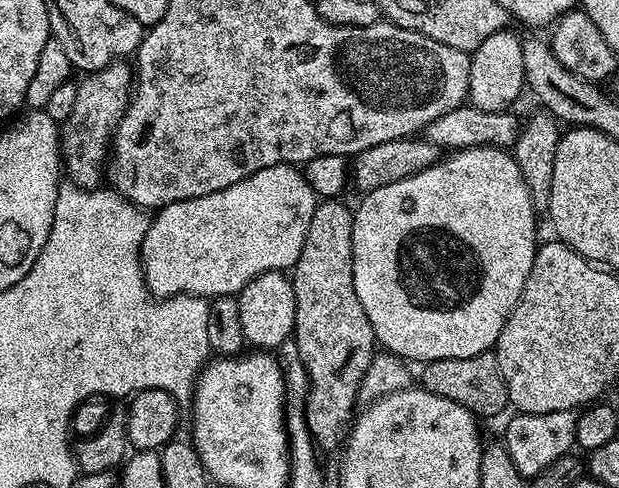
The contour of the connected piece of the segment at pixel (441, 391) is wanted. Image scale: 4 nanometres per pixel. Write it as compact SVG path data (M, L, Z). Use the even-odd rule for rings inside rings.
M496 350L484 351L475 357L431 361L424 364L420 371L419 383L426 391L435 393L439 397L447 397L447 401L455 401L455 405L463 405L463 409L467 409L482 420L489 419L492 415L501 415L505 407L510 406L507 385L499 369Z

